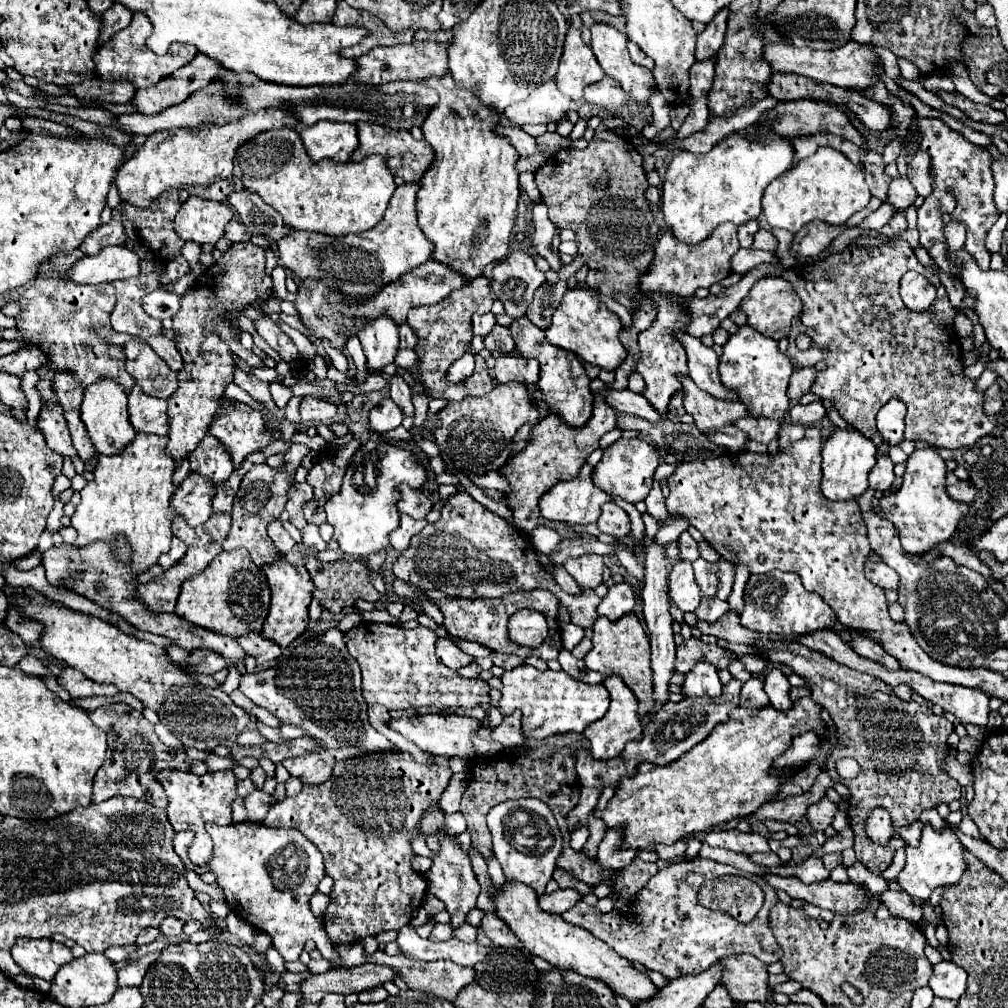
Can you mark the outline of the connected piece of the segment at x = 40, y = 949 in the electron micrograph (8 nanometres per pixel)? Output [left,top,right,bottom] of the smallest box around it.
[12,938,74,982]

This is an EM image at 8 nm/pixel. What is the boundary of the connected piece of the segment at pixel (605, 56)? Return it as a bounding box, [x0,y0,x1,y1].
[590,24,654,106]

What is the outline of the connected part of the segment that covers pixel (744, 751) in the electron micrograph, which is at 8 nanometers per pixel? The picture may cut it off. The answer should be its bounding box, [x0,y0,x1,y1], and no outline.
[592,698,826,850]

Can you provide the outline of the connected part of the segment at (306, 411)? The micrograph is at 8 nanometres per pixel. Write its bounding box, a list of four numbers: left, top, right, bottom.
[300,398,338,422]

